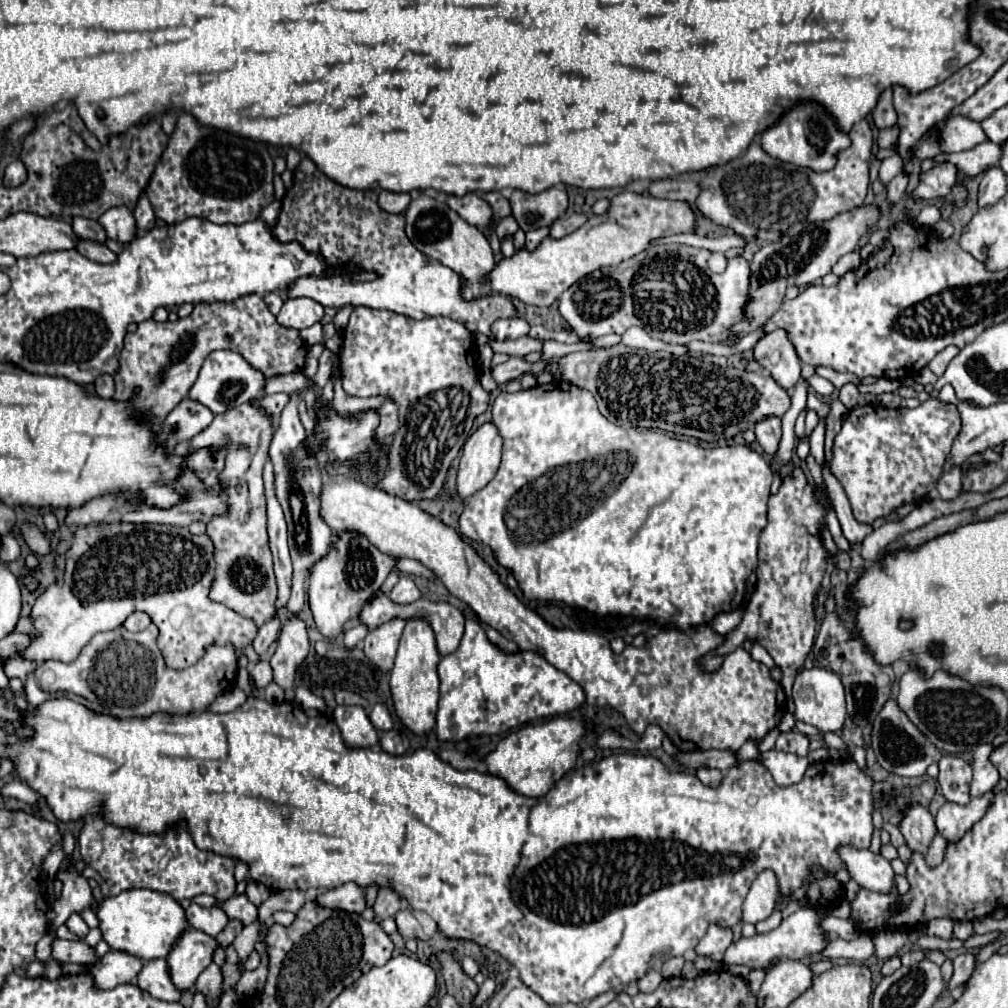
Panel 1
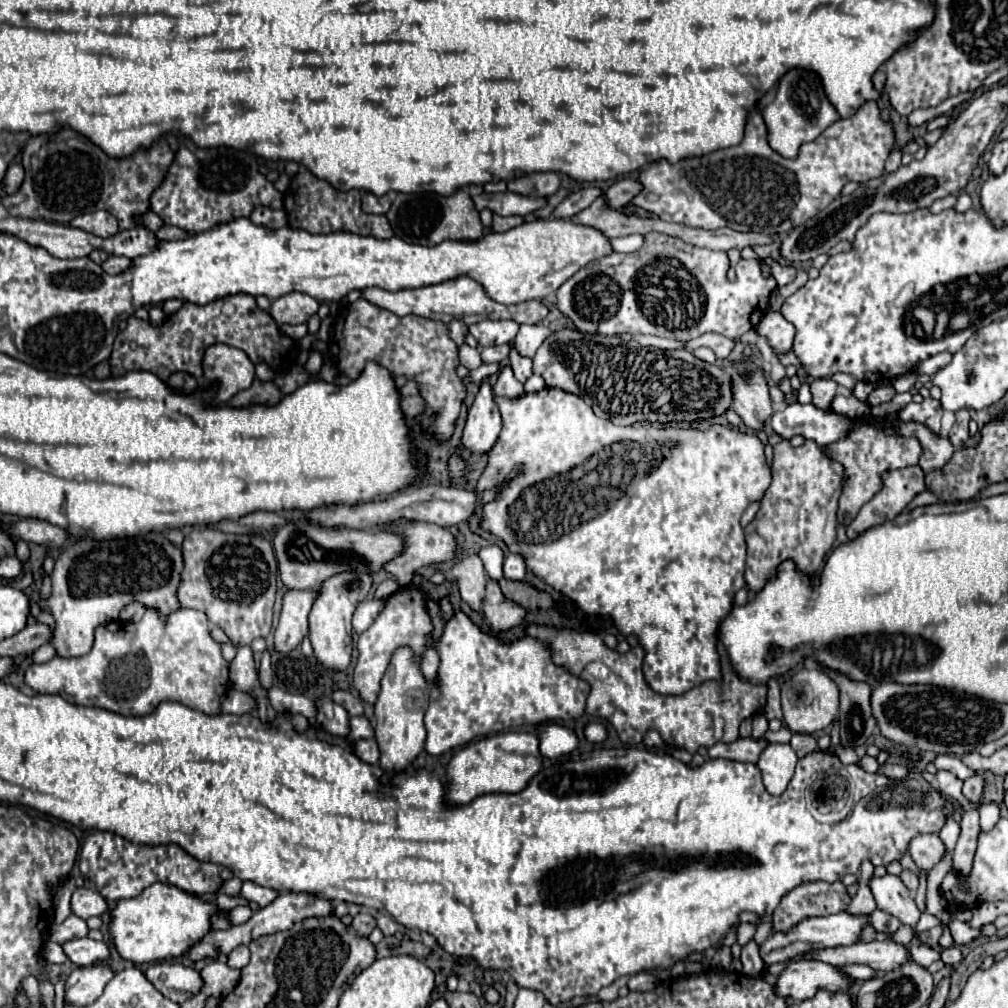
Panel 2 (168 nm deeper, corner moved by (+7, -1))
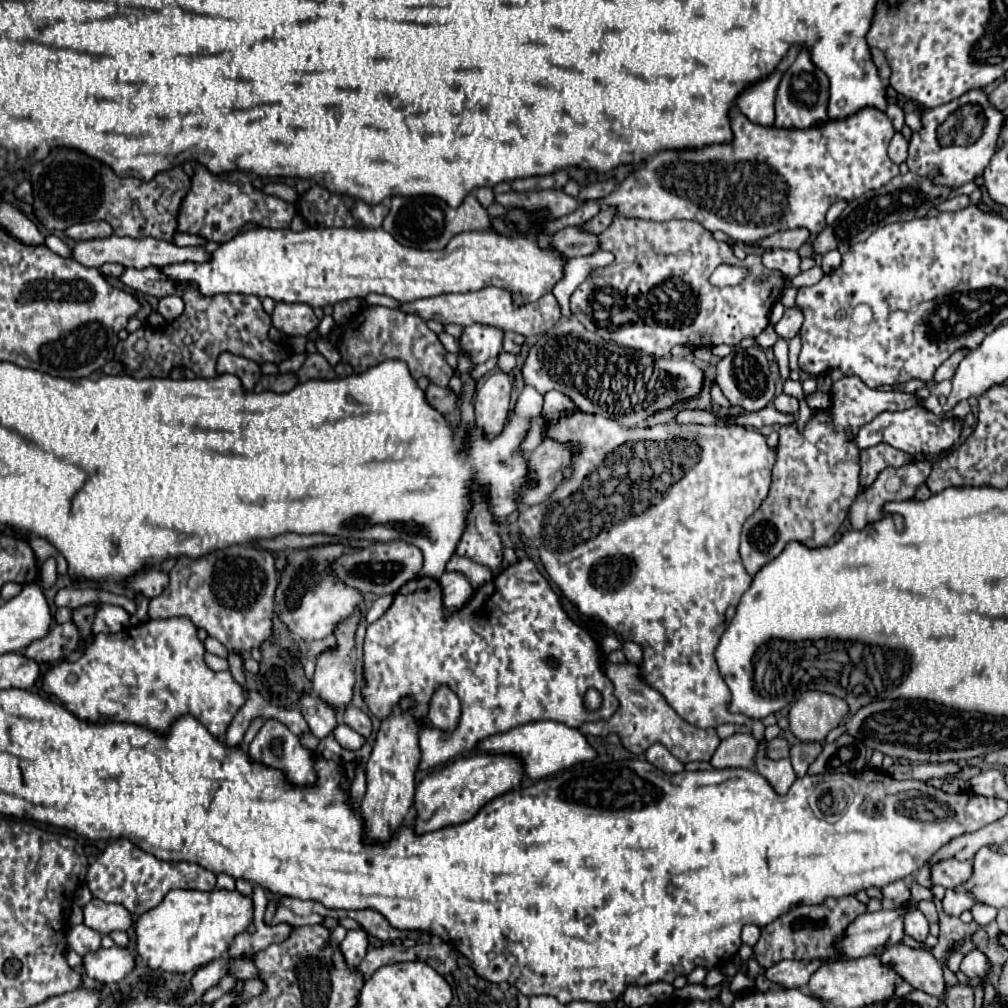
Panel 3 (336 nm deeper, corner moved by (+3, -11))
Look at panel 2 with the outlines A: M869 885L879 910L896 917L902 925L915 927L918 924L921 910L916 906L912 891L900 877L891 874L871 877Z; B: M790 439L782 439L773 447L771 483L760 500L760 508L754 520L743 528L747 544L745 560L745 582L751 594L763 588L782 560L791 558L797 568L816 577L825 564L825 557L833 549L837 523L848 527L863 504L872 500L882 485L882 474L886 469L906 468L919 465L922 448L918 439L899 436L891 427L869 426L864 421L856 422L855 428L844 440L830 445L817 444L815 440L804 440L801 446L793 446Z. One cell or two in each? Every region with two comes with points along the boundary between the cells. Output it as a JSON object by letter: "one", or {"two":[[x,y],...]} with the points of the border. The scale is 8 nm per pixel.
{"A":"one","B":{"two":[[825,445],[825,451],[844,468],[845,479],[838,498],[837,522]]}}

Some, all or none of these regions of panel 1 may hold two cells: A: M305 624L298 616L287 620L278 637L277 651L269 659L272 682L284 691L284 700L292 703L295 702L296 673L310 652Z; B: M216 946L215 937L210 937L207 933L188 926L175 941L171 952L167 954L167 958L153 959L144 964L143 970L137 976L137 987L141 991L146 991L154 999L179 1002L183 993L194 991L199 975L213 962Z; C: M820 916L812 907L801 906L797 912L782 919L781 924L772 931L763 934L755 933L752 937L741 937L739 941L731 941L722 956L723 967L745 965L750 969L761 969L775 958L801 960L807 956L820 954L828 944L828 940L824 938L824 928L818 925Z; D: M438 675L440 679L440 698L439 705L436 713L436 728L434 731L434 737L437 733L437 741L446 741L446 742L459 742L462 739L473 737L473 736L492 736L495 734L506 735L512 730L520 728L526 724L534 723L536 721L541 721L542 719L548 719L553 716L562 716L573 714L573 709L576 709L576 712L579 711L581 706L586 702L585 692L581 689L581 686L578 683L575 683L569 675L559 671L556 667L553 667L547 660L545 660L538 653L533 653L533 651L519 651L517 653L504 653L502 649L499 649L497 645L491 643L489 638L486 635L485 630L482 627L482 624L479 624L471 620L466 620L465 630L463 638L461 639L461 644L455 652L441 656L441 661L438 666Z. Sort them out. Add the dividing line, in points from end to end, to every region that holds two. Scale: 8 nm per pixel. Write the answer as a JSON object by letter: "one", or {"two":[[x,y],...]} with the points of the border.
{"A":"one","B":{"two":[[165,958],[168,977],[182,993]]},"C":"one","D":"one"}

